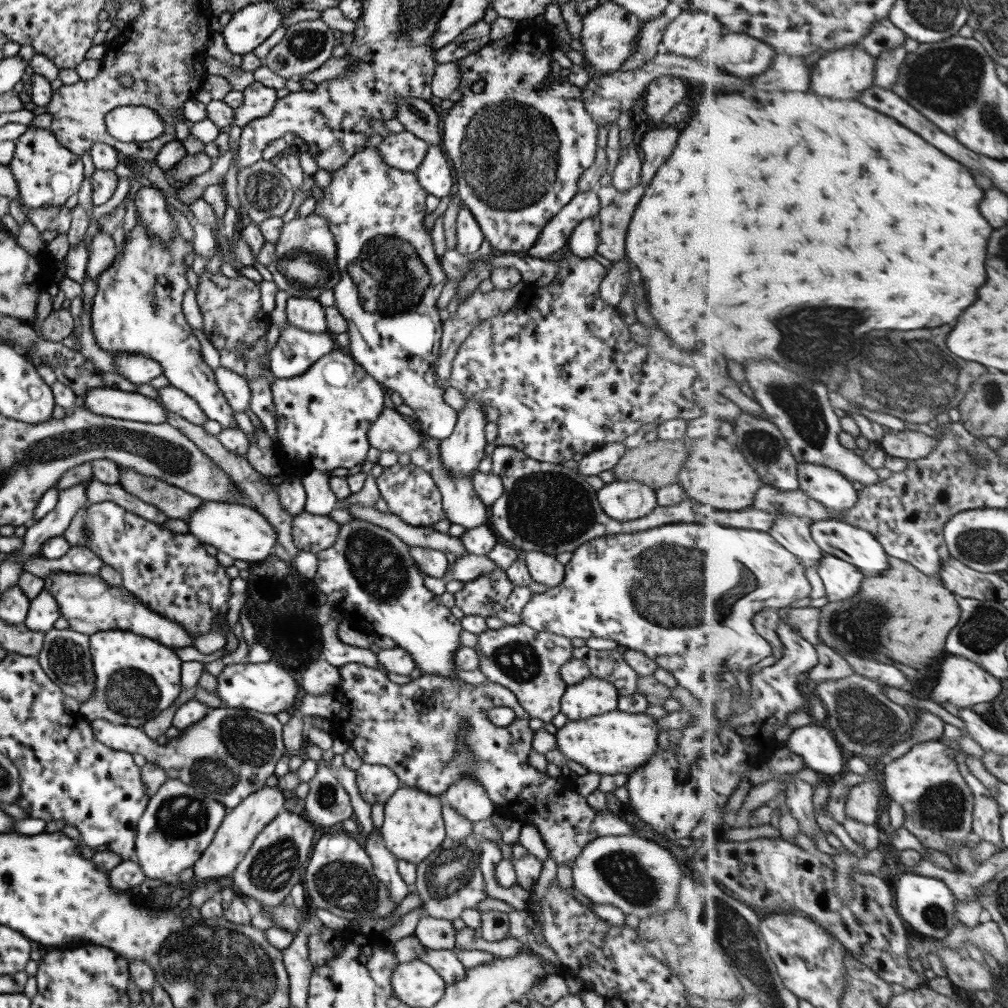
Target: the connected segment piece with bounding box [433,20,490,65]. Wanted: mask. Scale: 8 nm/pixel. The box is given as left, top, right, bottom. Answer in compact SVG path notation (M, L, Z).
M482 20L473 23L473 26L465 27L451 43L445 44L433 53L435 65L456 62L465 55L473 55L481 47L489 42L489 26Z

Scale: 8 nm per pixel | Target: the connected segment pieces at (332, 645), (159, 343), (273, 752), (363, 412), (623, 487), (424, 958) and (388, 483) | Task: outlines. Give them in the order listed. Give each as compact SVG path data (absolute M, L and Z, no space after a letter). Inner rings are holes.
M330 617L325 624L320 626L321 652L324 654L325 661L335 667L354 662L376 668L377 657L375 653L369 649L347 645L337 638L338 623L335 618Z
M136 220L135 226L124 234L124 244L123 248L116 254L116 258L114 262L104 271L101 272L101 275L97 277L95 280L95 285L97 287L97 293L93 298L93 304L91 306L90 312L90 321L91 321L91 335L93 336L94 342L99 350L103 350L103 352L111 354L115 354L115 352L121 352L121 354L141 354L141 356L147 356L147 358L151 358L159 364L162 370L163 376L169 382L169 385L174 386L178 390L181 390L184 394L187 394L190 398L193 398L193 401L197 404L197 407L207 416L207 420L215 420L221 425L221 428L234 428L237 429L237 423L235 423L235 417L233 417L233 410L226 404L225 398L219 390L218 386L215 384L215 379L213 376L213 372L209 367L203 362L199 352L199 344L201 339L198 335L193 331L185 322L183 318L183 314L181 314L181 299L183 297L183 293L187 288L189 288L187 284L187 280L185 279L185 271L187 271L188 267L191 267L193 262L193 253L191 244L188 244L177 232L177 222L173 220L173 225L175 225L175 234L173 234L173 240L171 242L157 242L157 238L153 238L153 236L149 236L147 234L147 230L139 224L139 220Z
M221 706L209 709L199 722L182 729L179 737L168 740L162 746L147 738L141 728L116 725L101 719L90 721L89 726L96 742L111 748L111 750L131 755L135 753L141 755L147 763L151 762L163 768L168 775L168 779L178 779L180 782L195 788L203 797L215 799L226 809L233 809L244 798L264 788L265 780L274 775L275 764L284 754L282 724L277 721L275 715L258 713L244 707L229 708Z
M336 348L318 358L303 374L289 378L274 378L269 384L277 431L274 454L283 462L286 475L293 474L287 464L297 466L298 475L303 476L312 470L323 473L335 468L349 469L365 463L365 454L370 447L367 442L367 429L377 419L382 408L388 405L388 392L348 354Z
M612 481L596 490L595 499L600 509L616 521L632 521L655 508L653 490L640 482Z
M423 945L421 948L425 951L419 955L419 960L431 966L443 978L443 982L455 983L465 977L465 968L455 957L453 949L432 950Z
M410 462L383 467L376 478L376 486L379 496L385 500L387 510L407 524L433 526L433 523L446 518L441 508L439 491L426 467L415 466Z

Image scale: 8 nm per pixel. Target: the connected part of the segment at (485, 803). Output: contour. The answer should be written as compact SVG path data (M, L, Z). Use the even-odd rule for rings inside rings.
M468 777L455 782L442 796L455 813L471 823L490 818L495 811L483 788Z

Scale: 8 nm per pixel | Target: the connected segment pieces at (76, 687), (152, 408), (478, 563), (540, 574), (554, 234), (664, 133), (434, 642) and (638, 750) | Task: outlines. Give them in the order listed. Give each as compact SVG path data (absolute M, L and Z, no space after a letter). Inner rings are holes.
M51 629L44 632L43 645L35 655L41 670L51 682L57 683L57 687L65 696L71 696L78 704L83 703L95 689L95 674L91 662L88 647L87 634L71 629Z
M107 386L92 388L84 394L84 400L78 404L88 412L145 424L161 424L165 421L162 404L141 394Z
M463 553L459 557L455 557L455 561L451 565L447 564L443 580L459 580L459 582L467 582L473 580L479 575L483 576L489 571L495 569L495 564L485 555L475 555L471 553Z
M524 551L524 561L529 576L547 588L554 587L564 577L564 565L560 564L553 555L535 551Z
M594 190L576 192L573 198L543 225L527 254L532 258L547 259L548 254L567 244L571 231L581 220L591 218L598 212L599 199Z
M680 126L664 129L652 128L647 131L637 144L643 153L643 162L641 162L639 173L639 184L647 184L653 176L653 172L661 166L661 163L667 160L671 155L675 141L680 133Z
M359 519L341 523L337 537L330 547L315 553L317 570L312 582L320 594L325 594L337 610L341 619L350 626L365 632L388 636L394 644L411 655L416 666L416 673L441 675L449 679L459 679L453 664L453 653L459 649L459 634L462 628L460 620L449 613L449 609L439 603L439 597L423 585L423 574L409 556L407 546L391 532L380 526Z
M617 709L593 718L567 720L555 731L556 749L565 759L576 762L589 773L612 776L627 775L648 762L657 748L659 728L655 718L643 713L621 712Z

